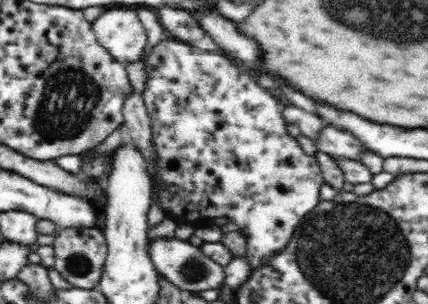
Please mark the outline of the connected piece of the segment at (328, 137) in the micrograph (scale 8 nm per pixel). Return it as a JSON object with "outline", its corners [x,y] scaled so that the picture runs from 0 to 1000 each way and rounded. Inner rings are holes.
{"outline":[[[764,411],[750,431],[748,451],[734,464],[745,500],[780,520],[834,526],[862,487],[815,431],[797,428],[778,411]]]}

